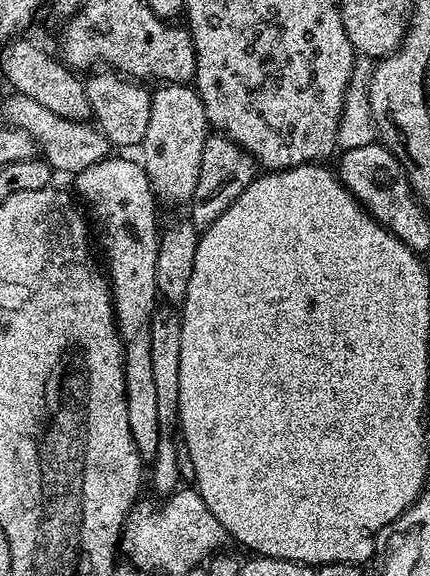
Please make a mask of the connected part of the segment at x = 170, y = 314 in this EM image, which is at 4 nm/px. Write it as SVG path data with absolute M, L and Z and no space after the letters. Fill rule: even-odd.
M159 306L151 318L151 371L155 382L155 395L159 406L159 436L153 464L153 488L160 494L177 491L182 483L179 478L176 450L179 445L179 346L183 343L181 313L173 306ZM174 436L174 437L173 437Z

